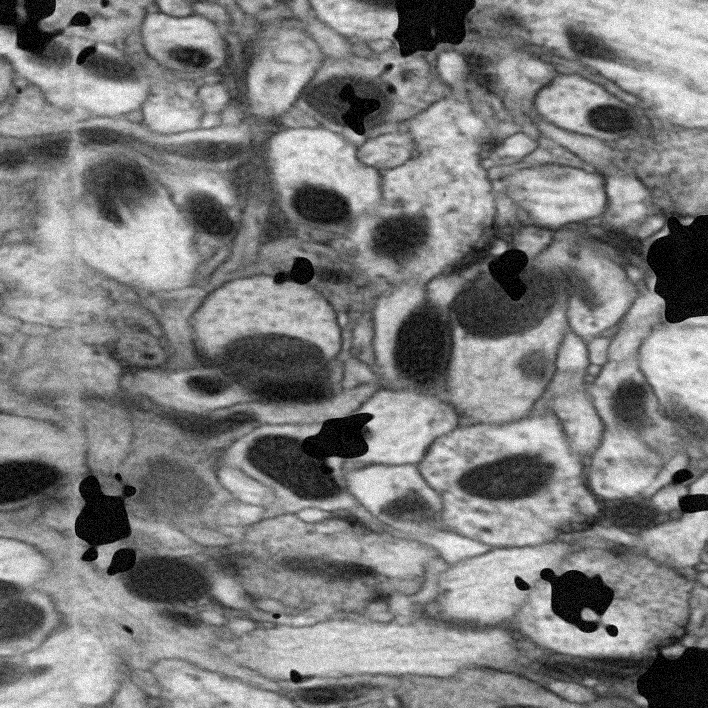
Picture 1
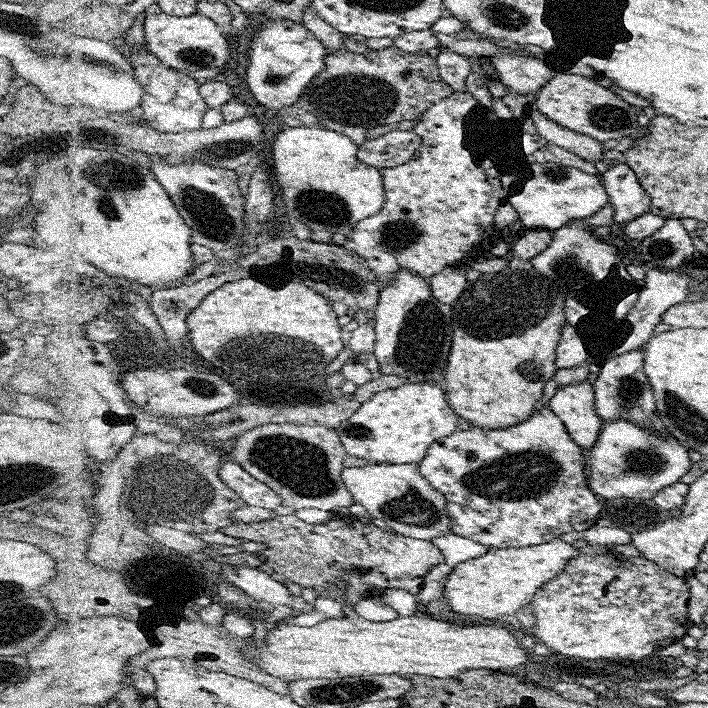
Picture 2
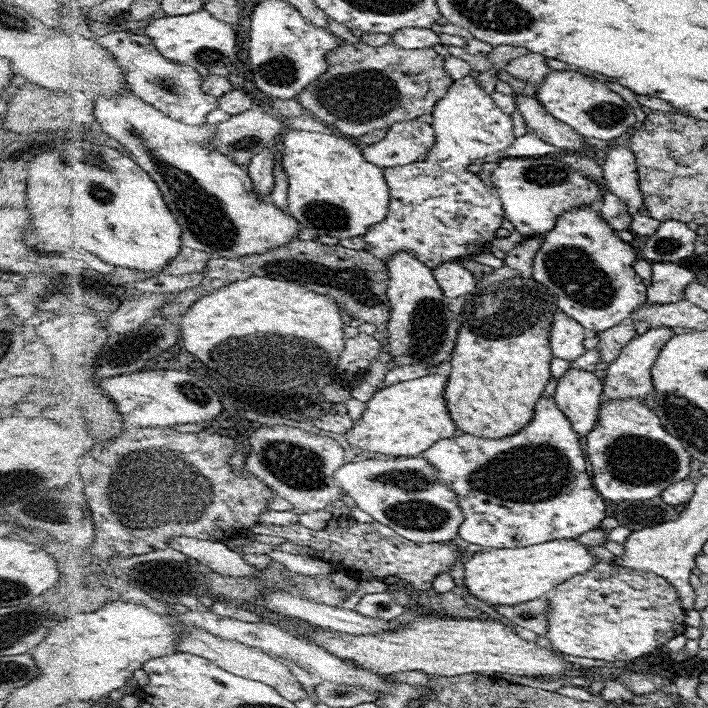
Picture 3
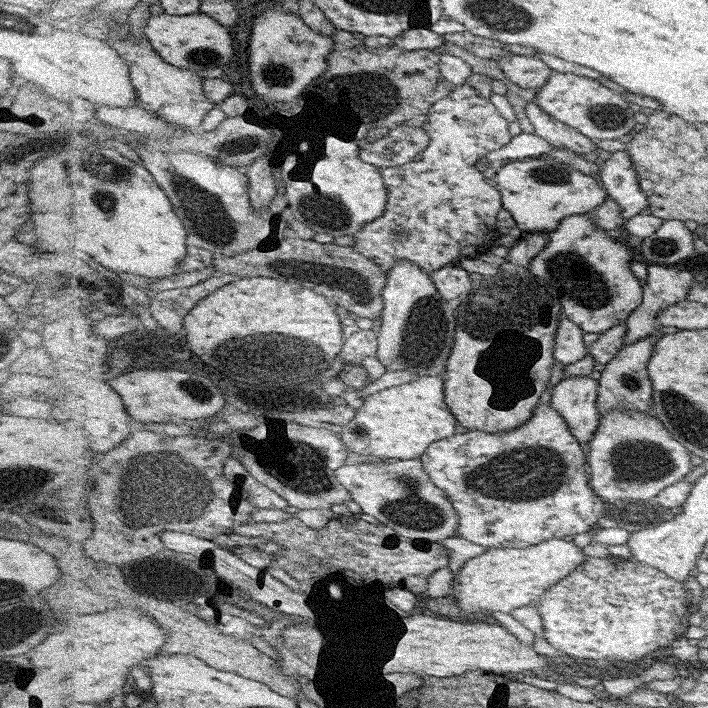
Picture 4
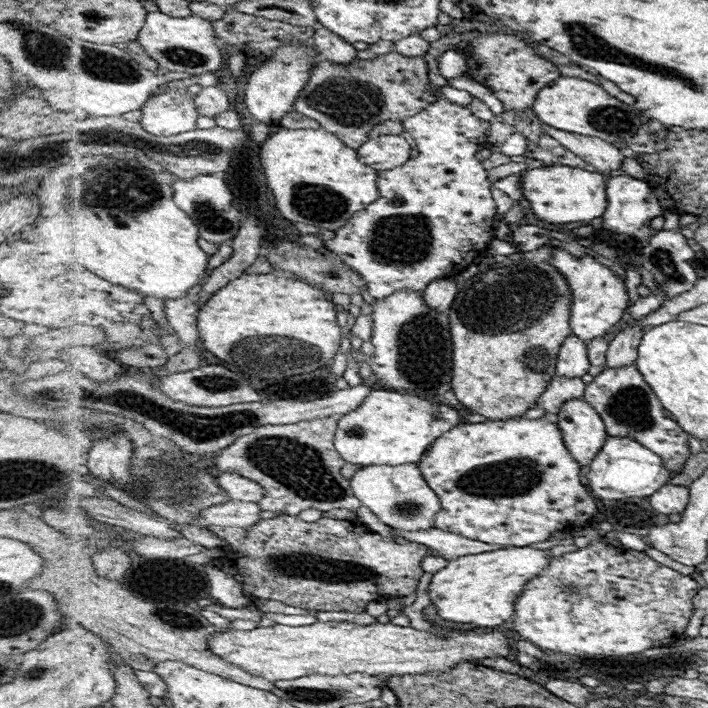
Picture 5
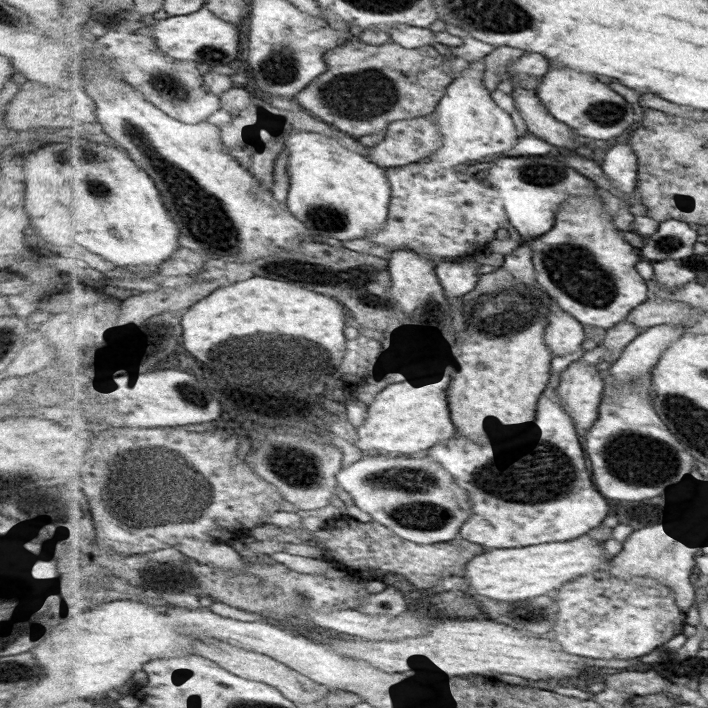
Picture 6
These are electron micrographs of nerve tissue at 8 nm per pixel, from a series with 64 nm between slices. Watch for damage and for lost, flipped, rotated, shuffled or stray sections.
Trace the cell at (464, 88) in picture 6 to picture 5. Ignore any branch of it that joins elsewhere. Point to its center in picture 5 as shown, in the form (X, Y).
(432, 211)

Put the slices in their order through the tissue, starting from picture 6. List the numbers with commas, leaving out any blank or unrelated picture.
6, 3, 4, 2, 1, 5

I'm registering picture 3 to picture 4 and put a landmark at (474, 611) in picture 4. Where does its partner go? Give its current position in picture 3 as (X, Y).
(474, 611)

